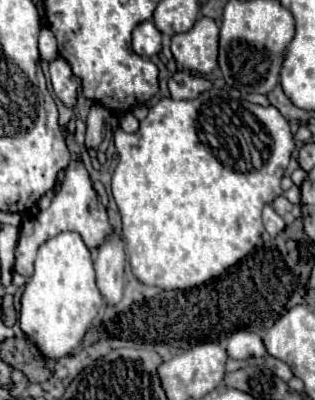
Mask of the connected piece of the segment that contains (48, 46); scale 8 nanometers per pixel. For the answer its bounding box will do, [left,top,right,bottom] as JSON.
[38,28,58,64]

